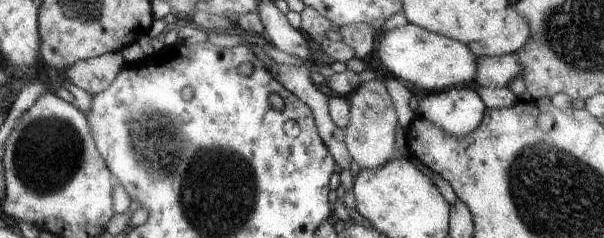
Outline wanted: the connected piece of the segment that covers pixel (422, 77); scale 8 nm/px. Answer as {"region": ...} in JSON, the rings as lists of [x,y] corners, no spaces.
{"region":[[[408,22],[399,28],[383,30],[376,37],[373,48],[381,63],[395,78],[413,83],[427,92],[467,86],[474,79],[476,57],[469,53],[467,45]]]}

